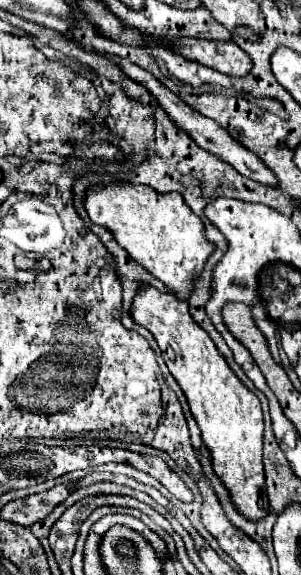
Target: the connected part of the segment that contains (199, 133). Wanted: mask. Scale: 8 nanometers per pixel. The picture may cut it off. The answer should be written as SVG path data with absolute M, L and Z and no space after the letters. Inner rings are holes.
M106 55L106 57L112 59L112 61L116 61L116 63L120 63L120 67L122 67L124 71L128 71L128 77L132 77L132 79L138 81L138 83L142 83L142 85L156 97L156 101L160 103L160 107L162 107L168 115L172 115L172 119L176 121L176 125L178 125L180 129L188 131L188 135L190 135L202 149L206 149L208 153L216 155L216 157L222 159L224 163L230 163L240 175L244 175L244 177L248 177L248 179L252 179L252 181L258 181L258 183L262 183L262 185L274 185L274 187L278 185L278 179L276 179L274 171L270 171L270 169L266 167L266 163L260 161L260 157L258 157L256 153L252 153L252 151L248 151L246 147L242 147L242 145L240 145L236 139L232 139L230 133L228 133L224 127L220 127L216 121L200 115L198 111L194 111L192 107L188 107L186 103L182 103L176 95L172 95L172 91L164 89L164 85L160 85L160 83L154 79L152 73L144 71L142 67L136 67L136 65L130 63L128 59L120 59L120 57L116 57L116 55Z

